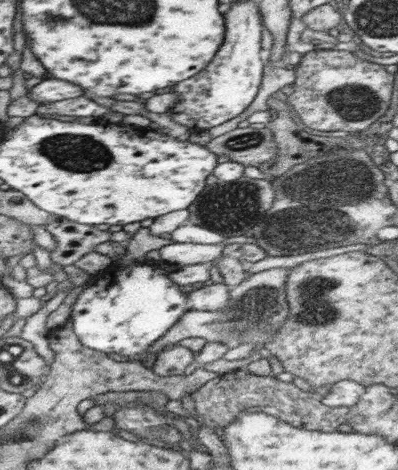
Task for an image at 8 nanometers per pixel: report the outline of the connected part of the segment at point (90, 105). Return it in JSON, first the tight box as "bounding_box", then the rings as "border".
{"bounding_box":[36,97,111,117],"border":[[[75,97],[75,99],[67,98],[59,101],[40,104],[36,109],[37,115],[46,113],[55,115],[72,115],[73,117],[99,117],[105,113],[111,113],[107,107],[87,99],[87,97]]]}

